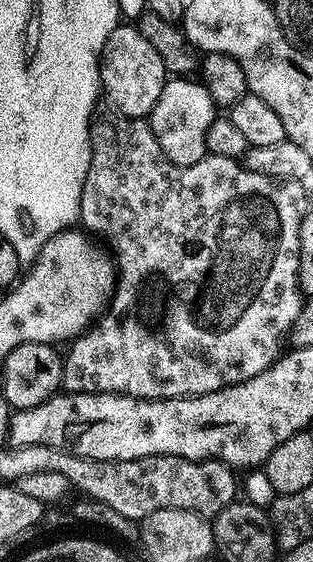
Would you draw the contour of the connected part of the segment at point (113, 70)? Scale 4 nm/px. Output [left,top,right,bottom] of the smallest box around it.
[98,27,168,119]

